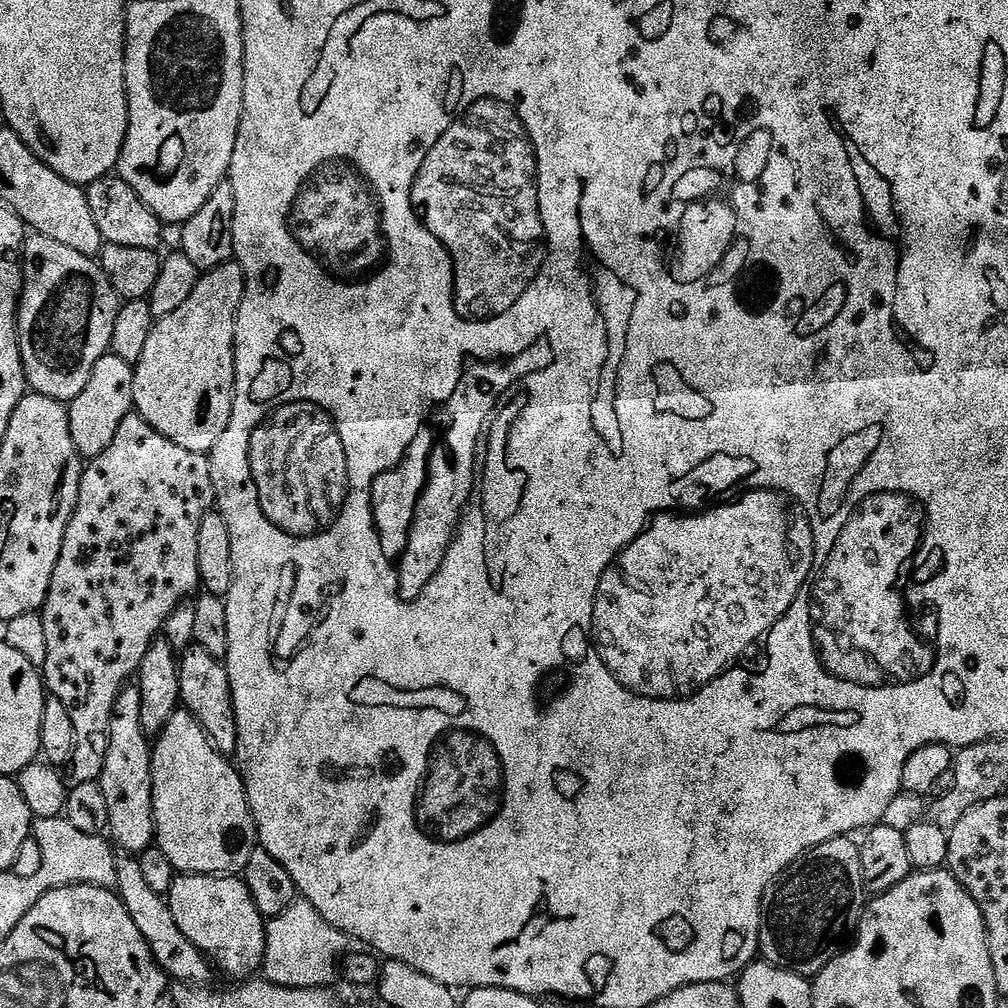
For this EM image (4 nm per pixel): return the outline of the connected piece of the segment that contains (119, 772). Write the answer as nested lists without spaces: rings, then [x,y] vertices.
[[[126,686],[120,691],[112,711],[106,762],[98,781],[102,794],[106,794],[111,843],[124,854],[143,854],[147,848],[153,847],[156,839],[152,809],[152,749],[150,737],[142,730],[142,694],[139,687]]]

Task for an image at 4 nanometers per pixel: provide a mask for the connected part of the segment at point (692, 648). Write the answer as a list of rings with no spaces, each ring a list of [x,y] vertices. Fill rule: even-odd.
[[[747,492],[740,498],[737,504],[726,504],[722,508],[714,509],[713,512],[704,510],[699,514],[661,514],[655,517],[644,529],[644,533],[617,556],[616,561],[606,570],[606,574],[602,574],[592,619],[591,635],[594,637],[594,651],[599,656],[607,675],[614,677],[623,688],[630,690],[636,696],[645,696],[651,700],[689,699],[694,693],[729,671],[735,665],[732,663],[755,640],[763,641],[772,631],[772,627],[783,616],[791,613],[799,601],[804,585],[812,575],[812,563],[818,551],[817,537],[812,531],[810,517],[792,497],[777,492]]]

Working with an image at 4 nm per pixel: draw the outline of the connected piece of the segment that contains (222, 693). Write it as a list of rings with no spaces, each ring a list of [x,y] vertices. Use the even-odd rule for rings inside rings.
[[[193,646],[182,653],[179,662],[180,702],[183,711],[189,712],[200,723],[202,730],[208,735],[208,741],[223,756],[231,757],[236,751],[238,726],[225,661],[218,660],[212,654],[206,654],[206,650]]]

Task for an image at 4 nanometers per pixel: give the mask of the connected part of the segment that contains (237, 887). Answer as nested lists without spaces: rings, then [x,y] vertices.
[[[180,874],[170,886],[166,899],[174,922],[178,922],[178,930],[182,930],[182,934],[186,934],[193,946],[219,971],[221,968],[236,982],[255,977],[261,971],[266,954],[266,919],[239,875]]]

